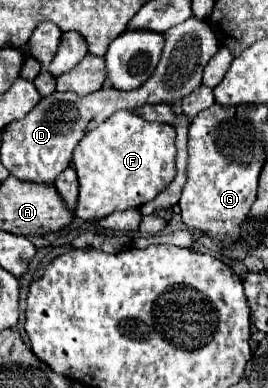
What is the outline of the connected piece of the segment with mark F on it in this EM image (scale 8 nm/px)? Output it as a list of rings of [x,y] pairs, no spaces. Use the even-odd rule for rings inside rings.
[[[144,105],[136,109],[136,113],[114,113],[84,135],[72,157],[72,167],[76,169],[80,183],[80,197],[74,211],[76,217],[96,221],[114,211],[126,211],[130,207],[138,209],[172,183],[176,177],[176,129],[166,123],[176,123],[170,105]]]

